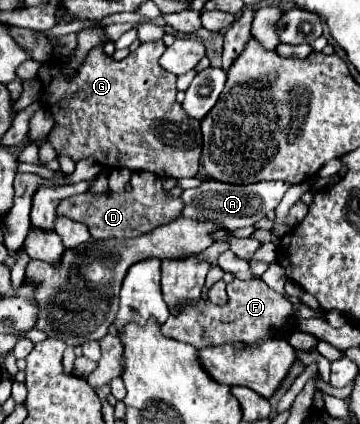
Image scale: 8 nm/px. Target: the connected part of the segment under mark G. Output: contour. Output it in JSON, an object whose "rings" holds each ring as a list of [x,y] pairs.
{"rings":[[[162,40],[144,42],[140,48],[128,54],[124,60],[114,60],[104,52],[104,42],[94,46],[74,76],[66,78],[62,66],[40,64],[38,80],[44,88],[44,108],[54,116],[56,126],[48,134],[48,142],[54,146],[56,154],[68,156],[74,162],[90,158],[104,168],[130,168],[134,172],[146,170],[160,178],[194,178],[200,166],[202,134],[200,122],[190,118],[182,104],[176,100],[176,76],[166,72],[158,60],[164,54],[166,44]]]}

